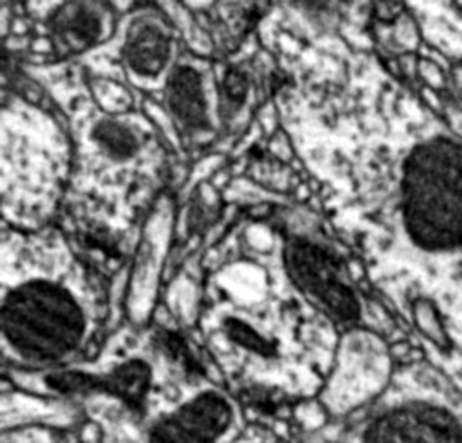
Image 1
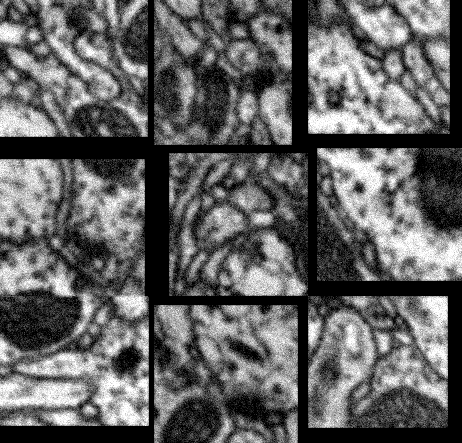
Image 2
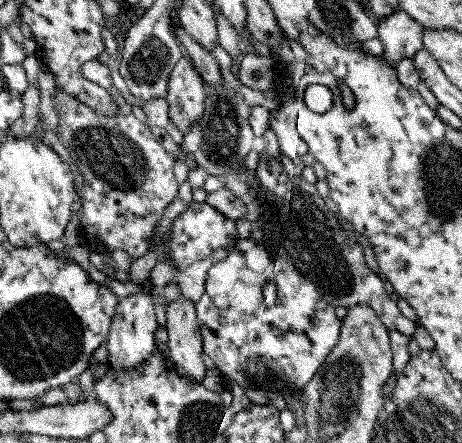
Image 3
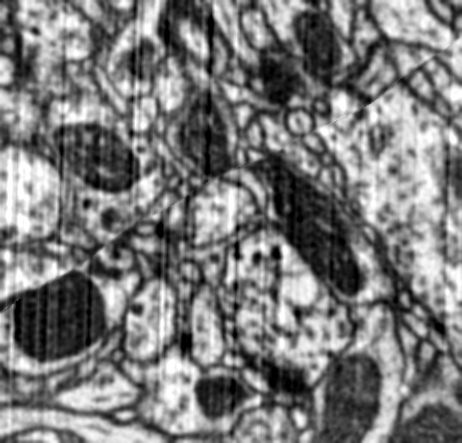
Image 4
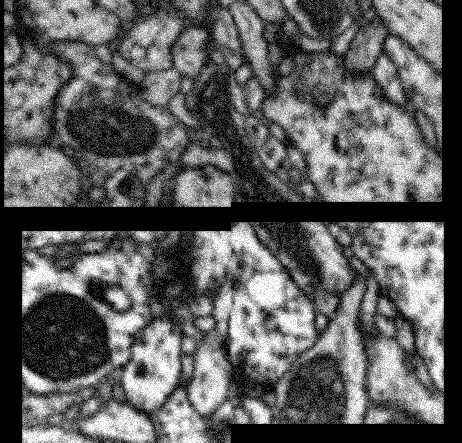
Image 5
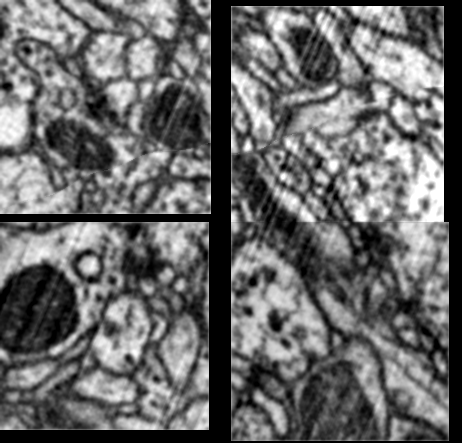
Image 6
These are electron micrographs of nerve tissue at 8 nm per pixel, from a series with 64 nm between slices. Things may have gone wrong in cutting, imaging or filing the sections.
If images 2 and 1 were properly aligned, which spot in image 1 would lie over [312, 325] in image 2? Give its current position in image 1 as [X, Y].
[327, 341]

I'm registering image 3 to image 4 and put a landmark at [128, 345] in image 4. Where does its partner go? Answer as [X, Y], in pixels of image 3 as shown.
[109, 369]

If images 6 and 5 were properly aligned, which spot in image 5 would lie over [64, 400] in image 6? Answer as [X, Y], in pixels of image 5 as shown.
[97, 434]

